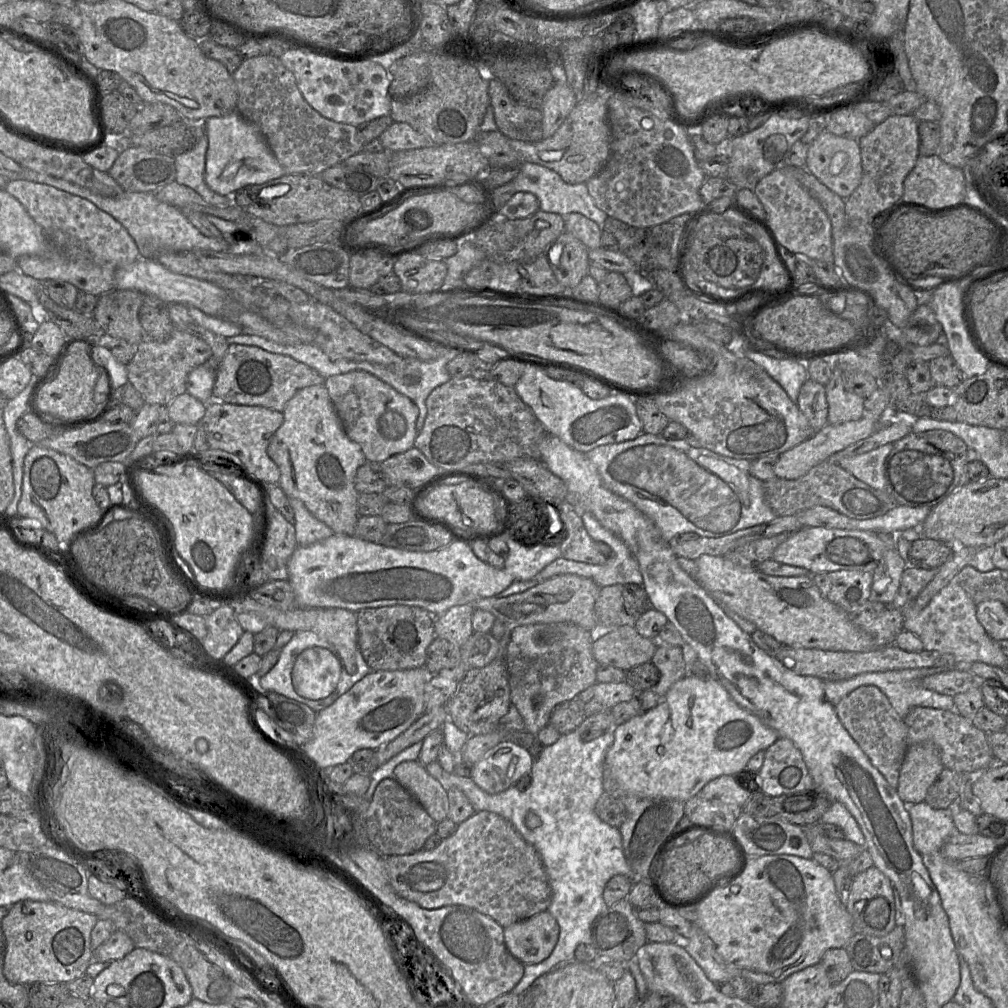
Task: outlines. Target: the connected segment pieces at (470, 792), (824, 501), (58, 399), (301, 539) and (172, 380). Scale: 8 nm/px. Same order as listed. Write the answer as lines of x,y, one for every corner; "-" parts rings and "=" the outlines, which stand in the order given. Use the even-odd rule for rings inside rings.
609,730
587,742
581,739
577,731
560,735
557,742
545,746
538,757
534,758
529,772
531,783
524,791
518,790
515,784
500,793
490,794
478,787
471,777
459,777
453,772
445,772
445,786
460,789
469,799
475,812
489,811
505,818
523,839
537,850
552,889
552,901
547,910
559,925
558,942
547,959
538,964
525,965
523,977
511,991
518,996
540,976
575,961
575,949
578,945
592,945
591,926
595,918
607,907
603,899
603,891
611,877
623,875
632,883
639,881
639,876
632,871
625,859
618,828
603,822
594,811
598,799
604,793
602,784
604,760
607,750
614,741
614,733
613,730
=
823,461
797,479
775,477
764,481
765,500
777,515
792,515
814,506
836,510
852,519
866,520
883,516
898,504
893,495
877,490
857,479
836,461
=
80,344
74,345
64,358
56,378
45,384
38,394
37,405
40,415
55,423
83,422
92,419
97,379
95,368
83,347
=
288,497
288,501
294,511
297,546
308,546
335,534
330,527
318,520
301,500
=
174,327
168,340
157,342
145,336
127,367
128,382
138,391
145,403
167,406
175,397
186,392
186,379
195,367
212,356
209,345
198,336

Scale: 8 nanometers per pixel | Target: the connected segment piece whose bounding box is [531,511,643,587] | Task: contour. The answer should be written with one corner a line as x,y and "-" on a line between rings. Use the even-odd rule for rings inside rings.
585,511
581,518
586,529
587,527
589,529
593,529
595,537
606,540
606,544
611,547
612,555
608,557
607,562
602,565
593,565
585,562
568,560
561,556
560,558
548,564
535,576
535,579
531,580
537,580
537,583
539,583
556,575
575,574
578,576
592,579
600,587
617,584
642,585
643,577
639,569
639,564
628,546
618,536
606,529
591,512

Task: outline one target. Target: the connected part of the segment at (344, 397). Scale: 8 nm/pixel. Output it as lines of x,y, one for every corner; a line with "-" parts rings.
361,370
330,376
324,380
324,385
346,435
360,446
367,461
381,463
414,447
418,435
416,420
419,410
408,397

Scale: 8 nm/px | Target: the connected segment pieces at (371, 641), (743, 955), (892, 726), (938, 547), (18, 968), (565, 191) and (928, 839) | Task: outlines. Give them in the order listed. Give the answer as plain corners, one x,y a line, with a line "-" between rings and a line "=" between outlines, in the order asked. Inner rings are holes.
394,605
356,612
358,647
372,670
408,670
425,666
426,651
435,638
434,616
414,606
=
783,854
750,857
739,878
699,904
692,936
684,947
715,984
742,977
761,985
782,983
791,974
820,963
827,950
845,948
854,934
852,917
836,892
832,873
812,858
=
875,686
856,688
834,705
836,714
850,736
866,754
873,767
894,789
898,786
899,772
908,748
908,729
887,697
=
921,537
911,542
907,562
921,569
938,569
953,554
953,548
944,542
=
19,901
1,922
5,939
3,974
13,984
67,984
86,974
93,950
90,936
98,918
55,902
=
532,162
523,163
519,173
512,181
516,192
529,192
538,198
540,210
560,214
561,216
574,212
580,213
596,222
603,231
608,215
596,206
589,194
586,183
568,184
555,171
=
925,801
904,806
912,822
914,848
922,857
939,853
941,847
958,833
949,808
933,809

